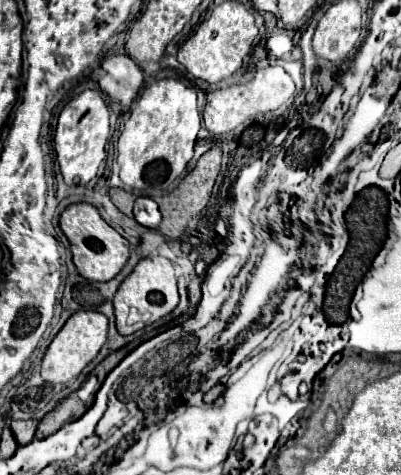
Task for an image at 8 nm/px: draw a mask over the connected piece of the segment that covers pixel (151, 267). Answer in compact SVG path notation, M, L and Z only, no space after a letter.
M148 256L142 258L136 268L132 270L132 274L120 284L116 296L114 296L114 310L116 310L116 326L120 334L134 334L136 330L140 330L144 324L128 324L126 318L130 314L130 308L136 308L140 312L150 312L150 322L160 320L162 316L170 314L176 306L178 306L178 286L176 286L176 274L174 274L174 266L170 264L168 258L162 256Z

